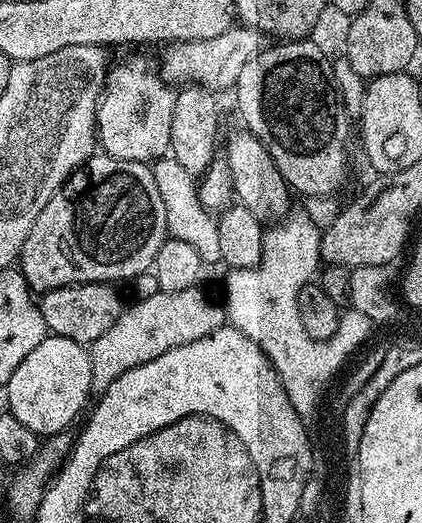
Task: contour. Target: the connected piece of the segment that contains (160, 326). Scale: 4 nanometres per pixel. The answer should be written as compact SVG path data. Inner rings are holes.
M197 285L181 291L153 291L150 297L135 302L130 309L122 308L119 319L88 346L87 363L91 367L93 389L104 391L119 375L131 371L131 367L159 359L159 355L180 345L195 343L195 339L203 339L222 328L226 321L224 308L218 302L216 305Z

